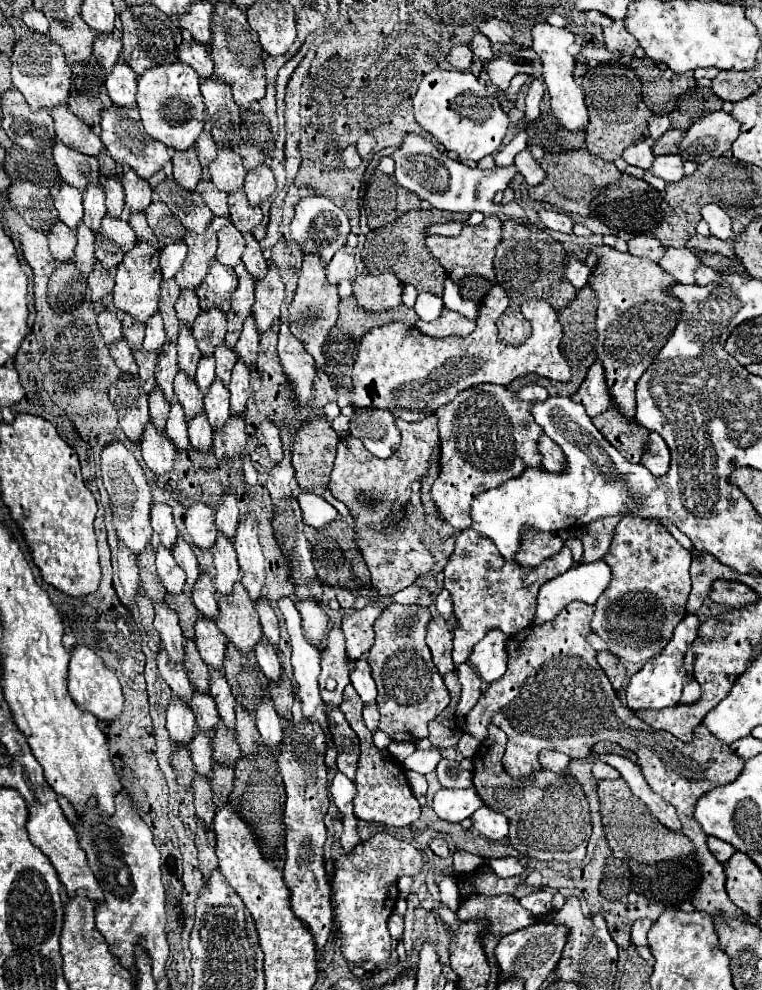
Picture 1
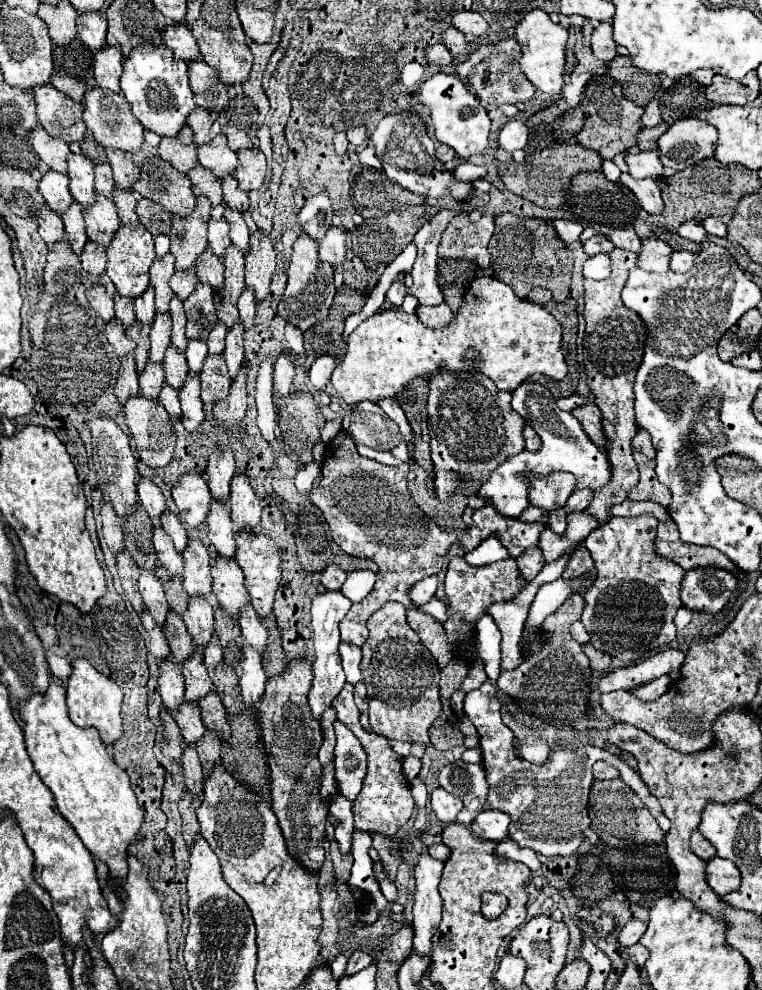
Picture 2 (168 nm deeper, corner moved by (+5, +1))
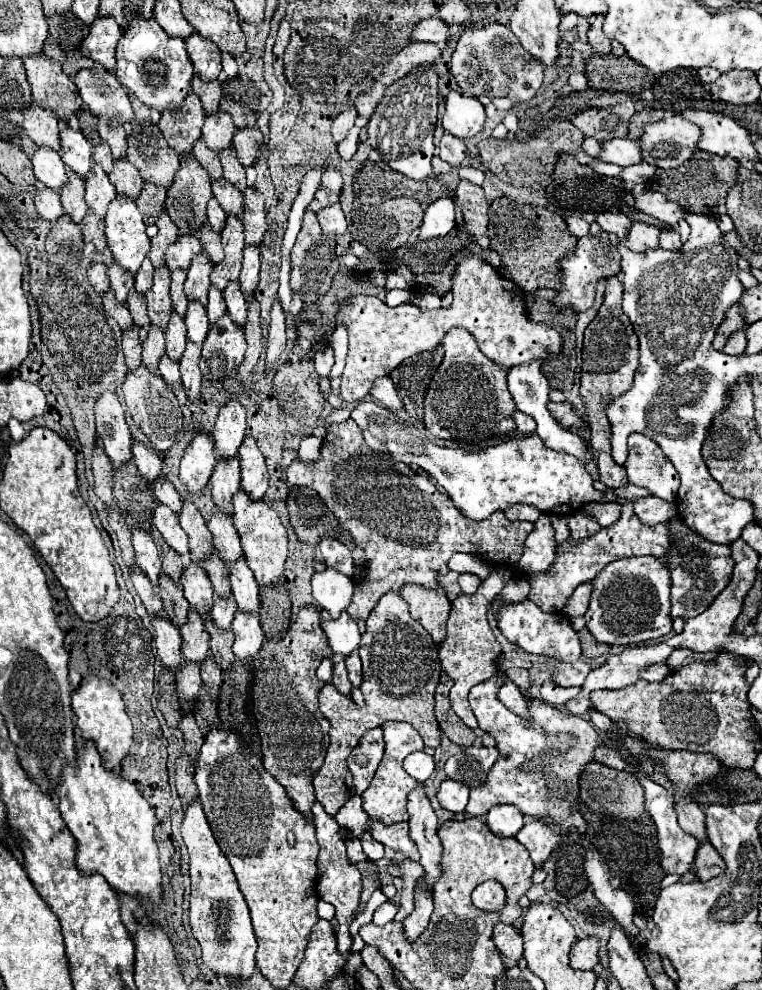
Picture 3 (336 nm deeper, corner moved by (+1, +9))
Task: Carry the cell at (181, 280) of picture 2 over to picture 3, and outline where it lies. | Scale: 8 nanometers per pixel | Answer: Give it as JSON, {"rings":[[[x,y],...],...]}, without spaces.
{"rings":[[[182,233],[176,237],[176,241],[166,249],[166,265],[174,269],[188,269],[194,253],[202,249],[198,237],[194,233]]]}

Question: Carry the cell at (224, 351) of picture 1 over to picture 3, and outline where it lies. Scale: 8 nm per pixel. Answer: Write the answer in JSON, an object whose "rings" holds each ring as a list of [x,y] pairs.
{"rings":[[[210,285],[206,309],[208,309],[208,319],[210,319],[212,325],[214,325],[214,321],[216,321],[218,317],[222,317],[222,313],[226,313],[226,303],[224,303],[222,291],[220,291],[216,285]]]}

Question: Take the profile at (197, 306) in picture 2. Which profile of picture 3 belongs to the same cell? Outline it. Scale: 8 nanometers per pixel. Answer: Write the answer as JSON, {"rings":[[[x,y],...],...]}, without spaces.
{"rings":[[[204,251],[194,255],[194,261],[188,267],[188,279],[184,283],[184,291],[188,295],[190,301],[198,299],[202,305],[206,305],[206,295],[208,295],[208,287],[210,287],[210,271],[212,271],[212,263],[208,259],[208,255]]]}

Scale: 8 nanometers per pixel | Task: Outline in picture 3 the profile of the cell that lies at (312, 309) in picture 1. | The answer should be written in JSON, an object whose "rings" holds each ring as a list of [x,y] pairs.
{"rings":[[[306,209],[302,229],[300,229],[300,233],[296,237],[296,243],[292,247],[292,275],[290,275],[292,289],[296,293],[300,293],[302,301],[306,305],[316,303],[316,299],[320,295],[324,295],[332,285],[332,277],[334,277],[334,273],[338,271],[338,265],[340,265],[334,247],[336,247],[336,239],[332,235],[324,235],[320,225],[318,225],[316,213]]]}

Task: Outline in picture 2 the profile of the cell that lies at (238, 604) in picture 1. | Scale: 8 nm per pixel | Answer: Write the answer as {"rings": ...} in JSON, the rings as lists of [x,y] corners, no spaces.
{"rings":[[[218,557],[212,567],[212,577],[212,593],[216,595],[220,609],[224,609],[232,619],[238,619],[240,609],[250,603],[250,597],[244,589],[242,569],[236,561],[222,561],[222,557]]]}

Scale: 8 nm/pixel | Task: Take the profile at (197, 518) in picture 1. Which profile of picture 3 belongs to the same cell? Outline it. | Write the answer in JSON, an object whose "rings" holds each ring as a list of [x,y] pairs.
{"rings":[[[198,431],[196,437],[186,447],[184,457],[180,461],[180,479],[190,489],[192,495],[198,495],[206,487],[214,465],[216,465],[214,439],[206,431]]]}

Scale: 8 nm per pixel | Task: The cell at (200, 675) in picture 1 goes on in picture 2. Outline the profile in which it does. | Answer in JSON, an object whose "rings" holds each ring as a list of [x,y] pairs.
{"rings":[[[170,611],[170,617],[166,621],[166,629],[164,635],[168,639],[168,645],[172,649],[172,659],[182,665],[190,659],[190,655],[194,653],[194,643],[186,631],[186,625],[182,621],[182,617],[174,611]]]}

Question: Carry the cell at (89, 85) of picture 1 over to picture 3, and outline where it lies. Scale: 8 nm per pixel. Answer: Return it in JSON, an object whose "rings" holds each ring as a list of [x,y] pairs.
{"rings":[[[54,13],[48,17],[48,39],[42,51],[46,51],[46,57],[52,61],[58,61],[70,77],[92,63],[80,53],[80,43],[86,37],[86,31],[88,25],[84,25],[74,13]]]}

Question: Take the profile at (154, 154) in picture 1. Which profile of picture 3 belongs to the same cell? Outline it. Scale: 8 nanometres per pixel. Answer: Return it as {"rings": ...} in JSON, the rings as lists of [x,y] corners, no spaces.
{"rings":[[[94,63],[90,69],[80,69],[74,77],[82,101],[98,117],[106,117],[112,125],[122,125],[134,117],[128,91],[120,85],[114,73]]]}

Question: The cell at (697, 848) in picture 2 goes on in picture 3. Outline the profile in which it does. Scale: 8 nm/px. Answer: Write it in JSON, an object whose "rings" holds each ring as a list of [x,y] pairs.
{"rings":[[[676,801],[674,809],[676,809],[678,823],[680,823],[682,829],[692,833],[698,839],[698,843],[708,841],[706,827],[704,827],[704,813],[702,813],[698,803],[694,803],[694,801]]]}

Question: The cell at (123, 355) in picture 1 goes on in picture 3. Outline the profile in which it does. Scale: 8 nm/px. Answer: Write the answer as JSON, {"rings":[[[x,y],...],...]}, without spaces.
{"rings":[[[112,289],[102,293],[102,305],[106,309],[106,315],[110,315],[120,325],[120,329],[124,329],[132,323],[132,317],[130,317],[130,311],[128,311],[126,303],[118,303]]]}

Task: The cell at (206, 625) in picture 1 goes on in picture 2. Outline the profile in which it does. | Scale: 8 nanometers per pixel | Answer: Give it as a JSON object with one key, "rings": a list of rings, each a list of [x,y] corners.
{"rings":[[[190,597],[188,609],[184,613],[184,623],[194,639],[194,645],[202,651],[212,641],[214,633],[214,607],[208,597]]]}

